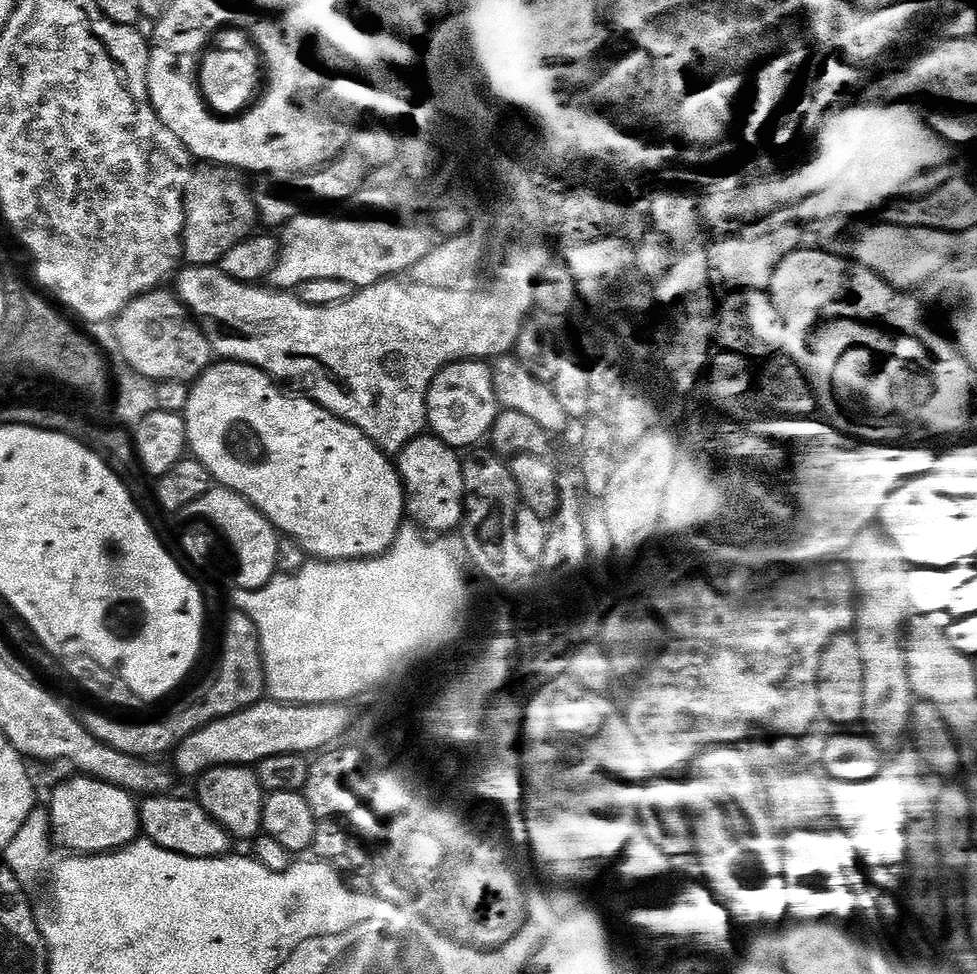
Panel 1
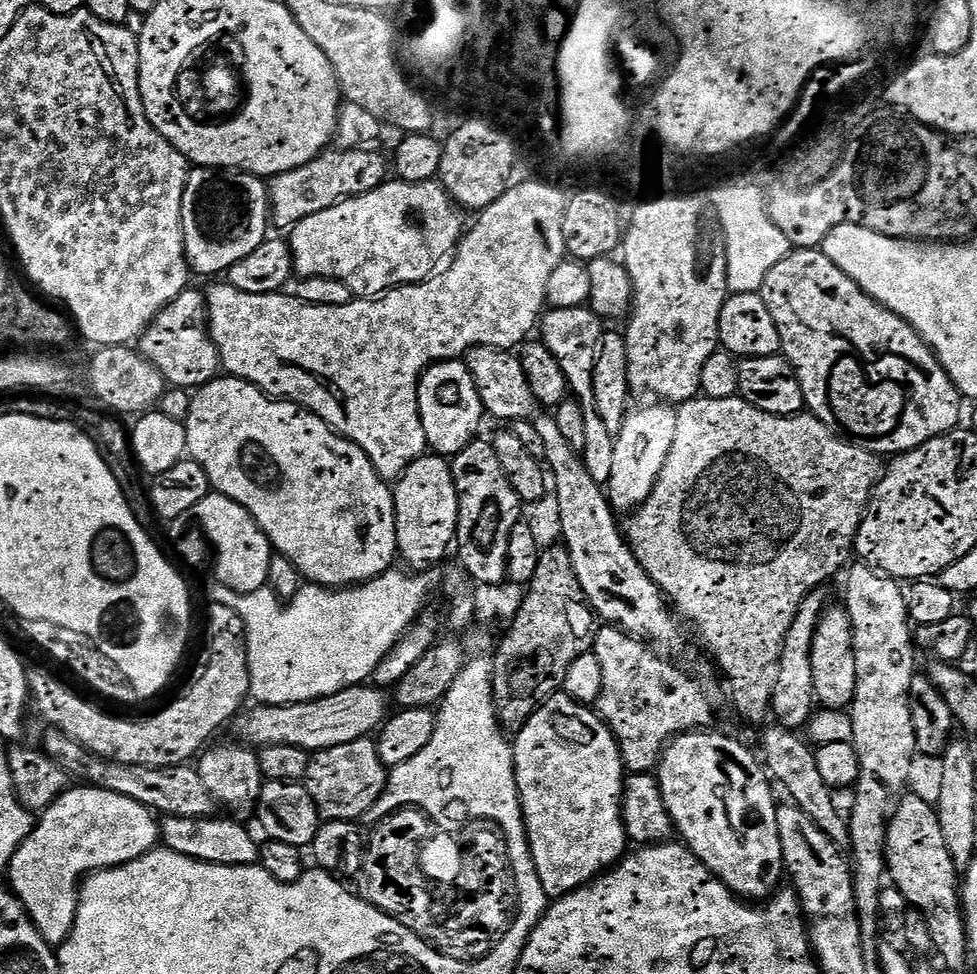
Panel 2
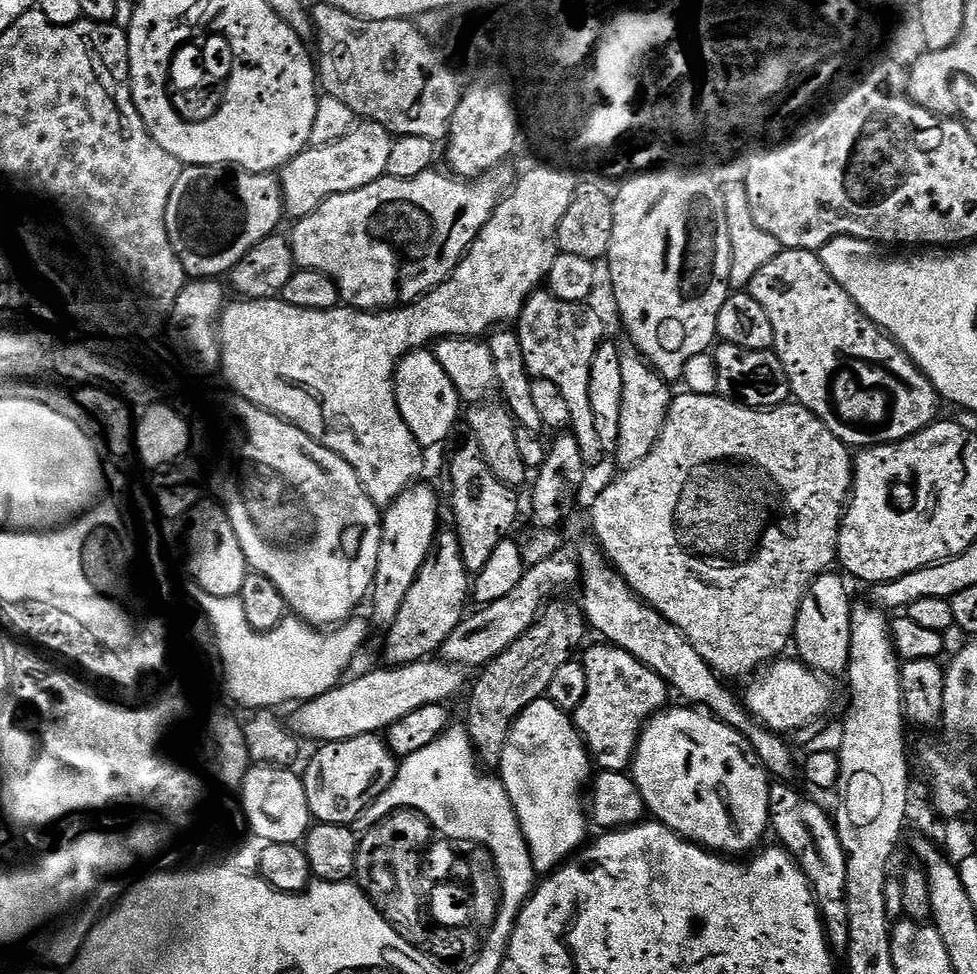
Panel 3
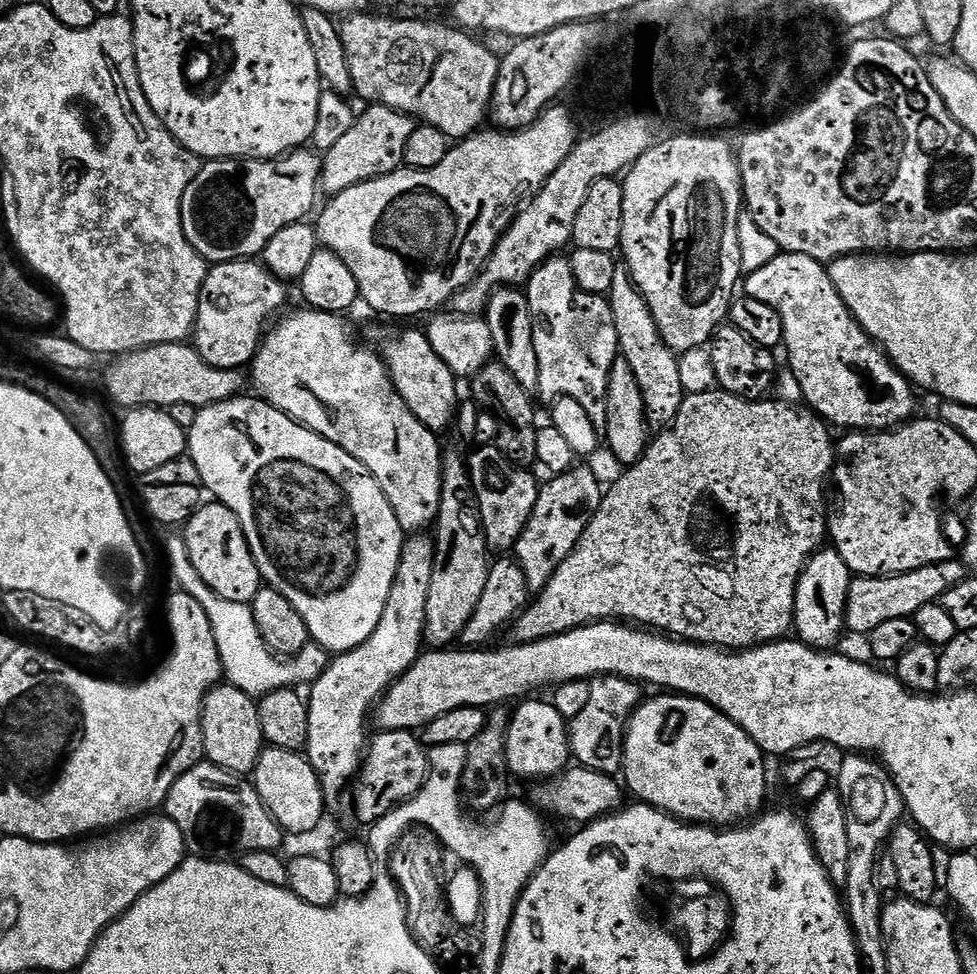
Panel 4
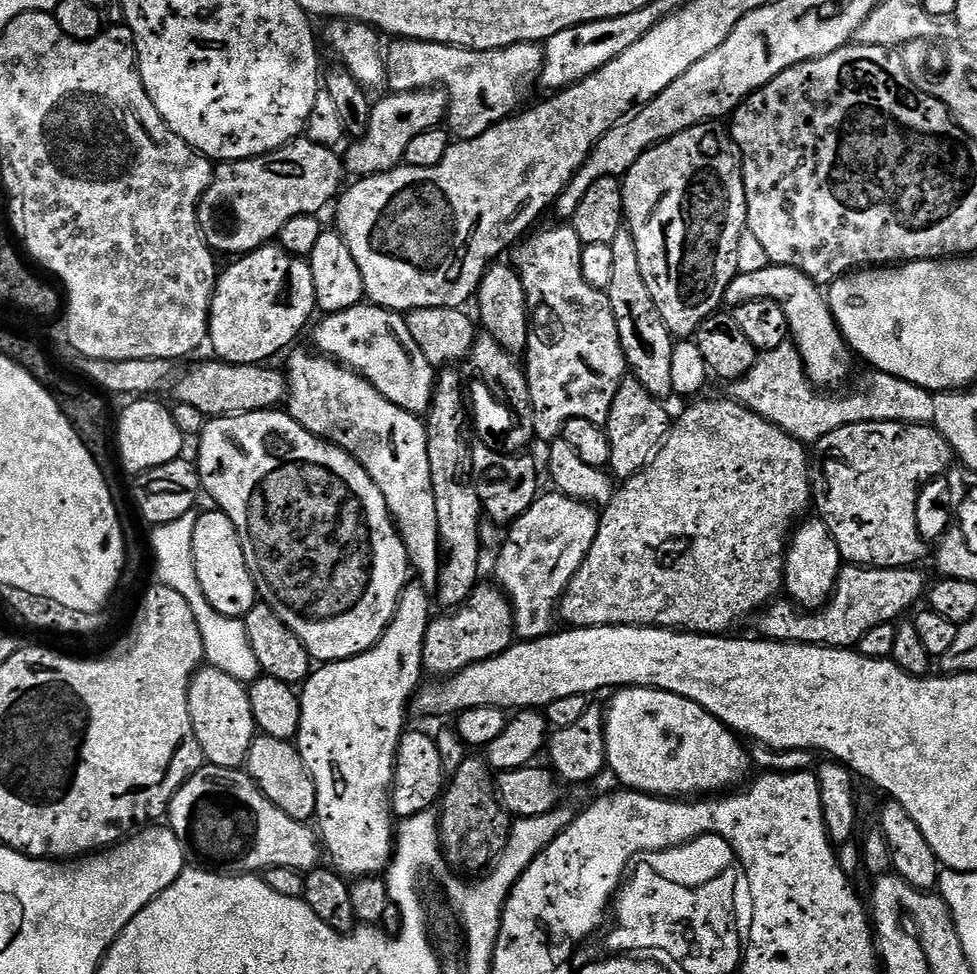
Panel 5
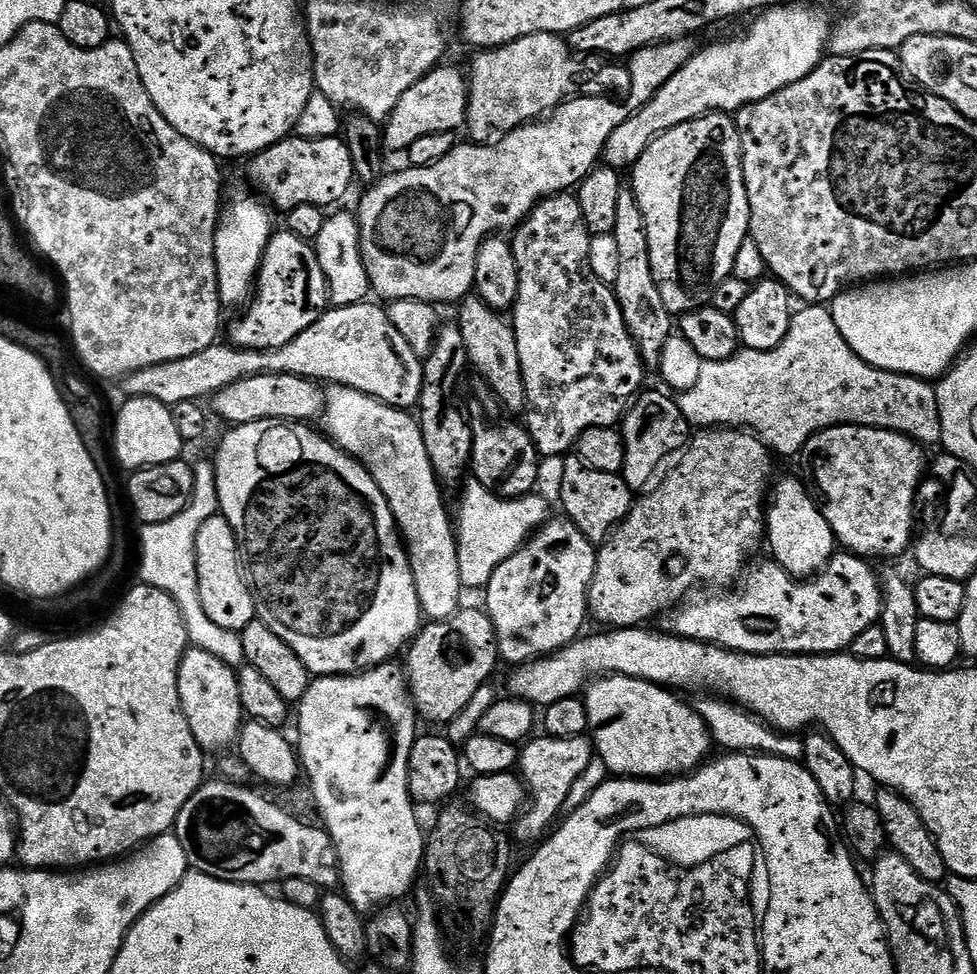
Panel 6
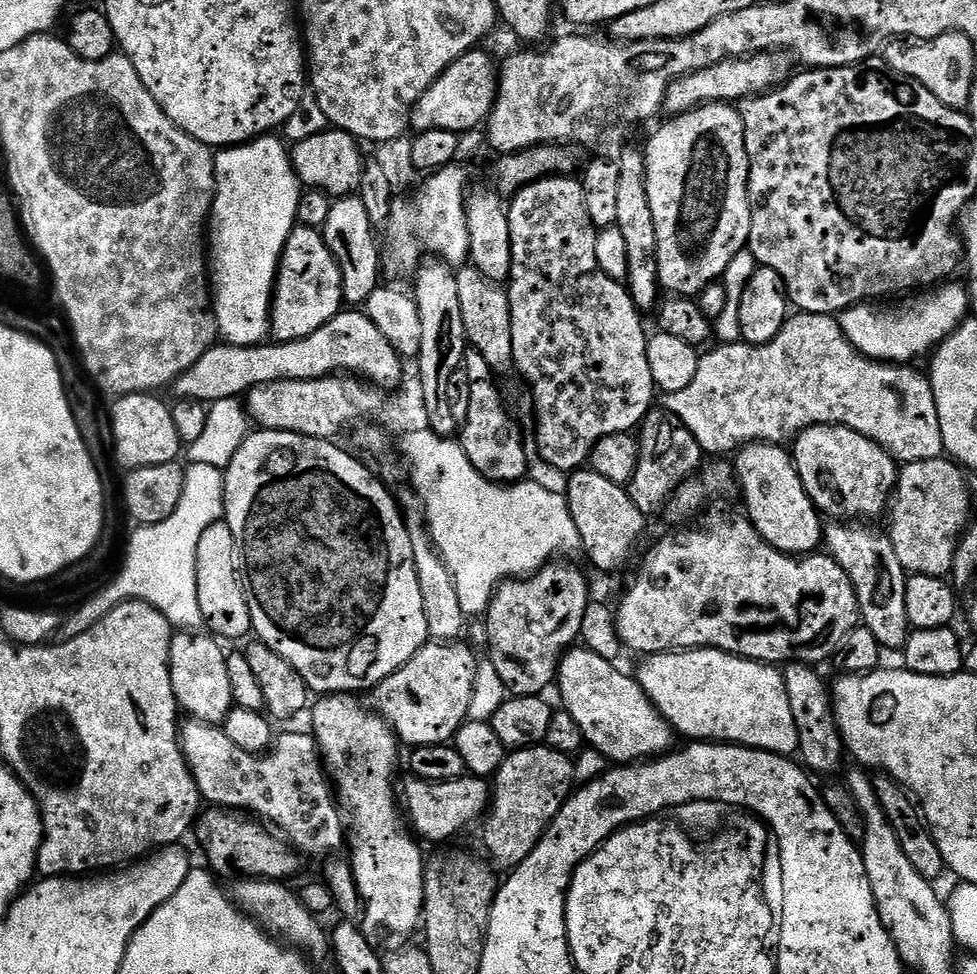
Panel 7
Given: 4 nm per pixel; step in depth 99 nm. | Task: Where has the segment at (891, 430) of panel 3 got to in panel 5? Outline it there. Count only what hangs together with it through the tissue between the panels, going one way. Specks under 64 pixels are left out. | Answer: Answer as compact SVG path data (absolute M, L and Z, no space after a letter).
M769 263L753 273L739 273L726 286L725 301L735 306L745 300L773 300L782 306L788 319L788 330L804 363L809 380L820 390L832 390L852 372L854 353L848 345L828 305L828 297L821 285L815 284L802 270Z

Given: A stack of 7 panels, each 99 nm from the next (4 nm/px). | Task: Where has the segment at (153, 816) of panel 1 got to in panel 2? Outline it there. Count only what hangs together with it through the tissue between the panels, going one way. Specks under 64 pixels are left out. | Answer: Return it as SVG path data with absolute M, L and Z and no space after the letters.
M219 815L199 816L198 818L182 818L181 816L164 816L159 821L160 840L163 847L174 850L174 854L182 854L186 858L201 860L207 864L217 864L218 866L246 866L255 865L260 859L260 844L252 837L252 832L248 829L247 823L235 818L223 818L219 820Z

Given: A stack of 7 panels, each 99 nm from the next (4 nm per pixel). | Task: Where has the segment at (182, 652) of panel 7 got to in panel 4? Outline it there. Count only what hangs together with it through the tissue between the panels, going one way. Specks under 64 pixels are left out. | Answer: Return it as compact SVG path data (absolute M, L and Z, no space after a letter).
M221 682L211 688L204 700L200 725L204 739L204 754L209 764L217 764L227 772L247 777L255 773L260 753L266 747L262 722L258 722L257 701L238 690L233 684Z

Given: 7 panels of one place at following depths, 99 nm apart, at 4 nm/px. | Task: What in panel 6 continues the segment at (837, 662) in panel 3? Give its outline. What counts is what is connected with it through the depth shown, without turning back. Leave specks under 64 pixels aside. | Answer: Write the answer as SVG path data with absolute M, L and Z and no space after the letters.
M792 476L785 478L784 482L778 488L776 498L773 502L771 499L766 524L770 529L766 536L766 544L767 547L768 544L772 547L771 559L779 564L780 567L785 568L791 576L797 578L815 577L817 574L823 572L828 564L831 563L833 557L837 555L838 541L836 534L830 526L828 519L824 517L821 505L819 503L815 504L815 502L808 497L807 490Z

